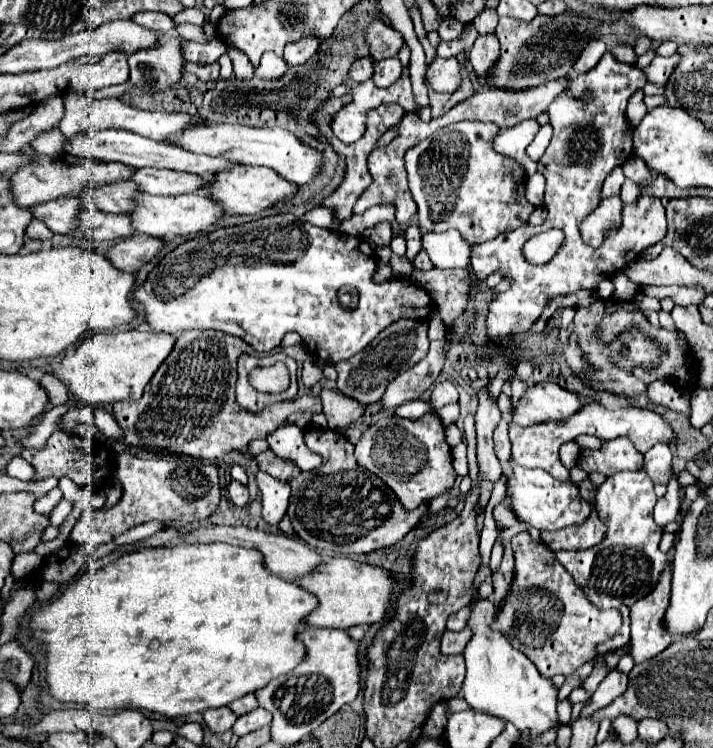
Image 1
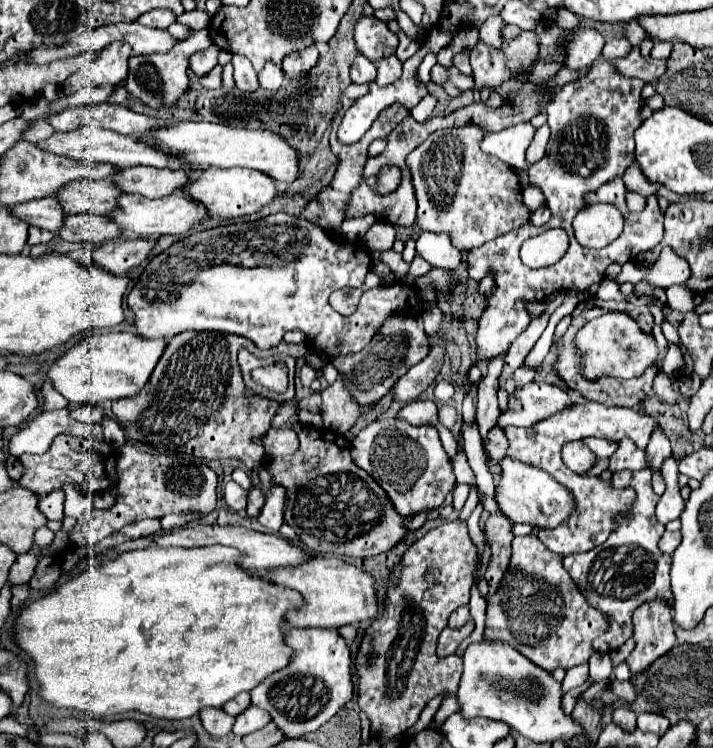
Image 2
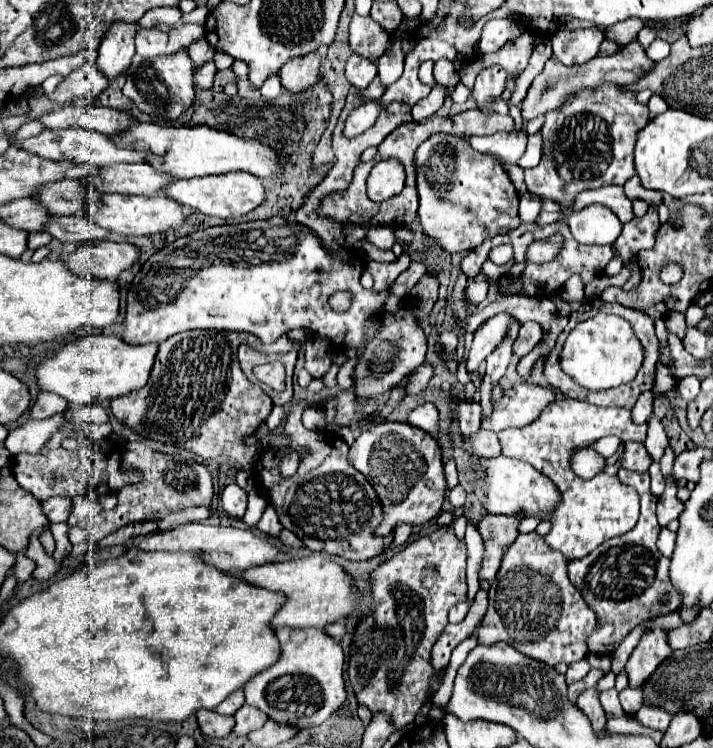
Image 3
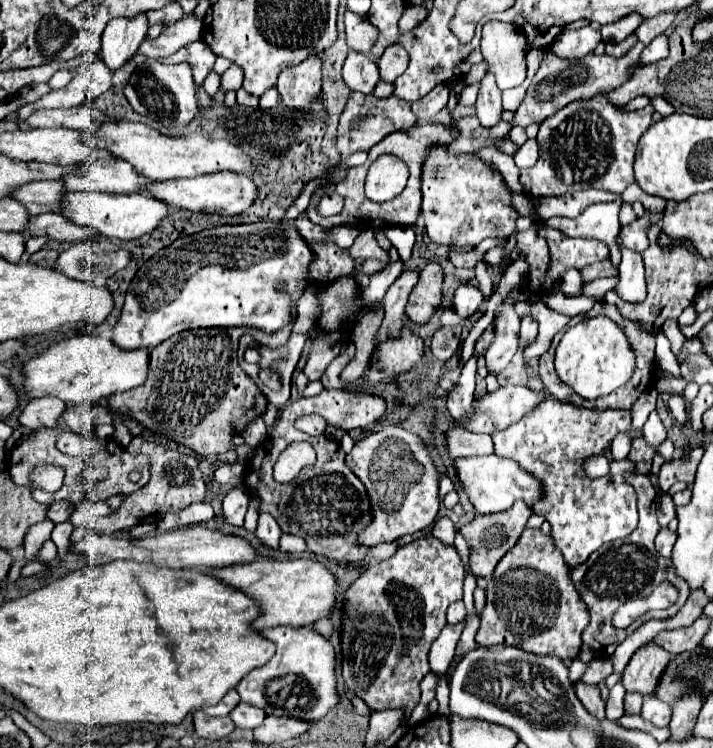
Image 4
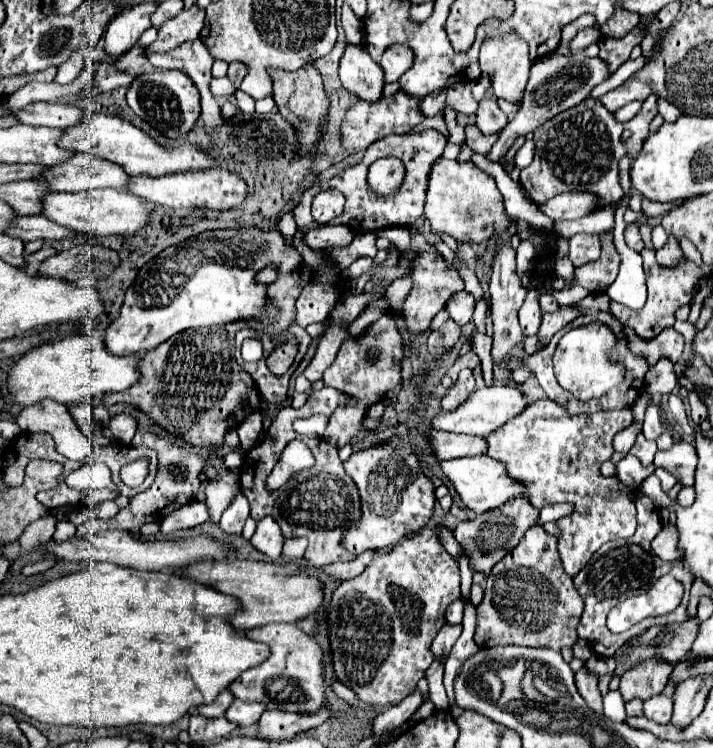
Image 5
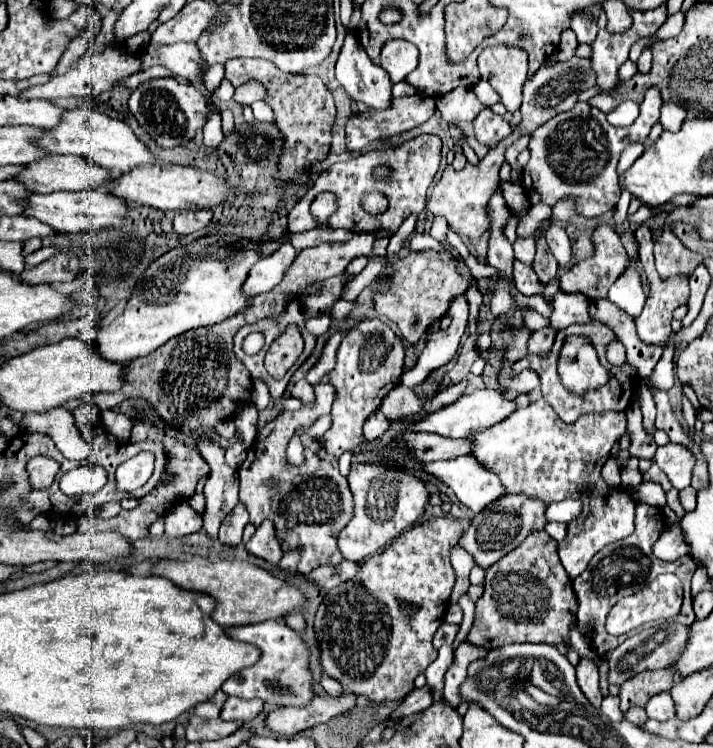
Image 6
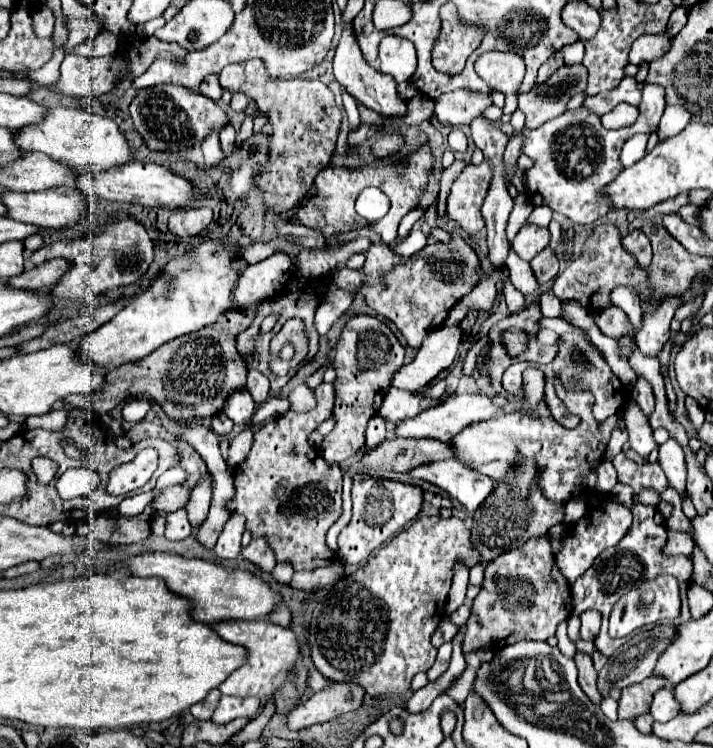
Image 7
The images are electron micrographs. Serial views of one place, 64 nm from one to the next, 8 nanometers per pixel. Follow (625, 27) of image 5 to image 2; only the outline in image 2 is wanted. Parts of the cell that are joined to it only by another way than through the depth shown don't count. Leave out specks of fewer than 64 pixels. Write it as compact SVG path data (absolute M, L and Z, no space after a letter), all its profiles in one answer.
M632 20L632 22L628 24L628 28L626 28L626 38L630 40L632 46L640 46L640 44L648 38L648 34L636 24L636 20Z

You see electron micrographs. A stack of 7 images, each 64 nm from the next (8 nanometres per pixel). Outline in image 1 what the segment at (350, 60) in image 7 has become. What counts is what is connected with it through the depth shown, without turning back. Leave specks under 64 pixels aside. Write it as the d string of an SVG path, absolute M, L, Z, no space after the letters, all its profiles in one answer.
M364 56L364 58L354 60L354 64L350 66L350 72L348 72L348 78L352 82L364 82L372 76L372 72L374 72L372 70L372 60L368 56Z

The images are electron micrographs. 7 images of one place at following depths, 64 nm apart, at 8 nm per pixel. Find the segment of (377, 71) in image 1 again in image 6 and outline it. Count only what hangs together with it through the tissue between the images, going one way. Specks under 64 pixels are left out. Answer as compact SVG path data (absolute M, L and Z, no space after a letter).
M390 40L380 54L380 66L390 74L392 82L400 82L418 64L418 50L404 40Z

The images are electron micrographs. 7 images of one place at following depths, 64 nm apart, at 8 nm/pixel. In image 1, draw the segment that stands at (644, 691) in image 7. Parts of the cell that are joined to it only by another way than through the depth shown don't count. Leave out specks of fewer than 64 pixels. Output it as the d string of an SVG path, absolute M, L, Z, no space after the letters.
M664 568L660 574L658 584L654 590L636 600L630 608L632 618L632 650L636 664L660 654L668 644L672 644L672 638L662 628L662 618L670 602L670 580L672 580L672 568Z

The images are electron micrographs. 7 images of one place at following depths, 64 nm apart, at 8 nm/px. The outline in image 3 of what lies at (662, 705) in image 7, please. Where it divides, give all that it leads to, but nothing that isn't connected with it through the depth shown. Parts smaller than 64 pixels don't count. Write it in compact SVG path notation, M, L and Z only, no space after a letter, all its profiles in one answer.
M642 706L636 712L636 718L642 726L648 726L648 728L654 728L660 732L666 732L666 728L670 726L670 720L672 720L672 716L668 716L668 712L660 712L660 708L648 708L648 706Z

